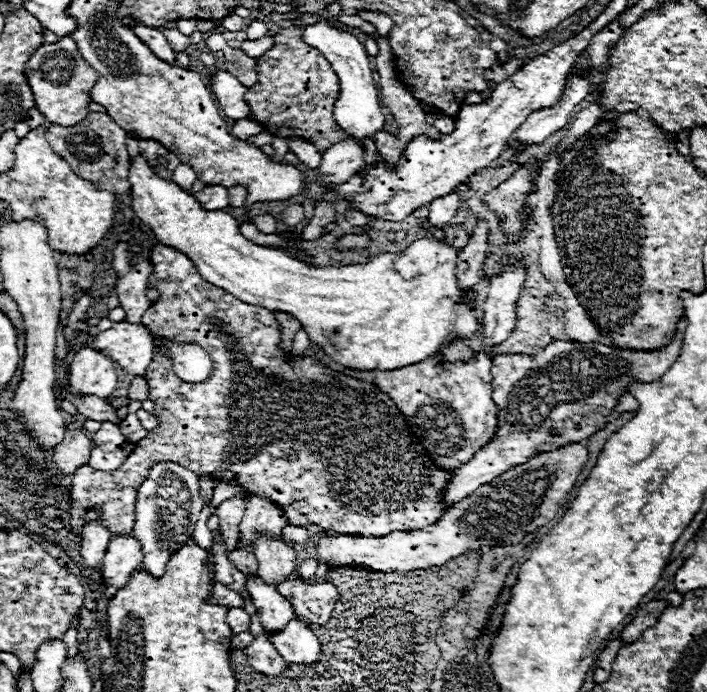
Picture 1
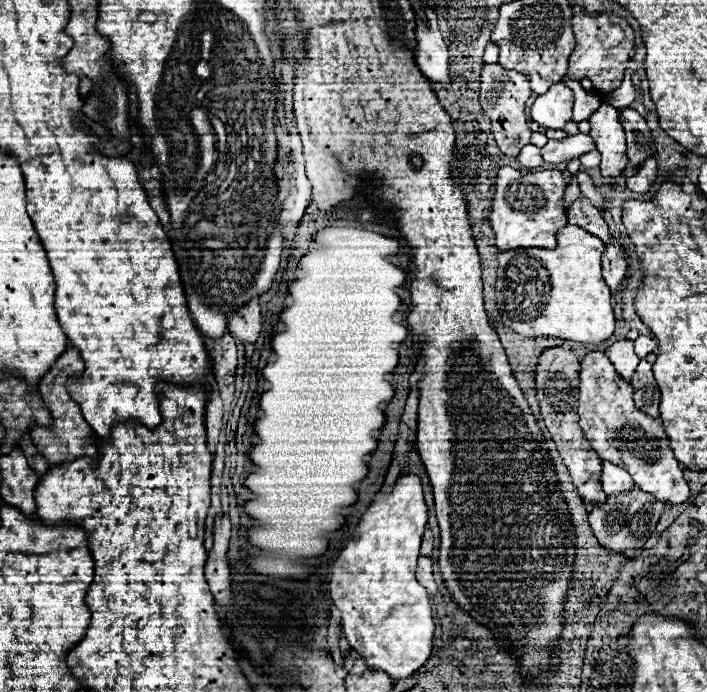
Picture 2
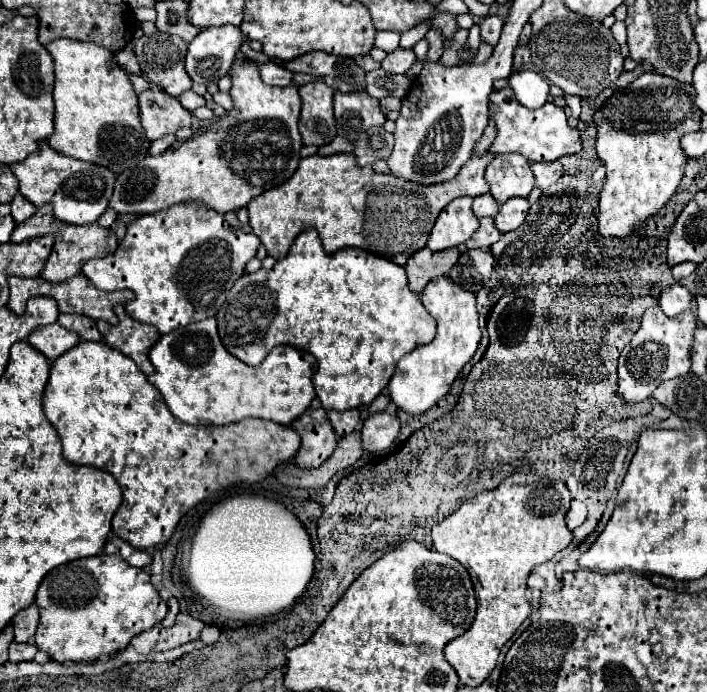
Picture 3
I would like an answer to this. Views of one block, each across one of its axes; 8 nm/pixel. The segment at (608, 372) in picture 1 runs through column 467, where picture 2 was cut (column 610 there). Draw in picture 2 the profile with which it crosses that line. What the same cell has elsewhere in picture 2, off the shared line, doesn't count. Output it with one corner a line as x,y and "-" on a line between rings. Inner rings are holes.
604,462
604,472
602,472
602,486
608,496
616,492
630,492
634,488
632,476
624,472
624,468
616,468
614,464

